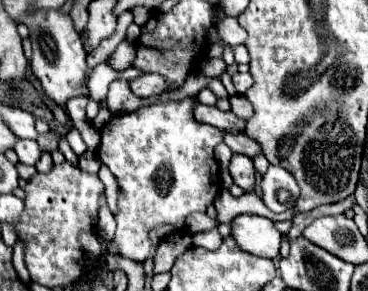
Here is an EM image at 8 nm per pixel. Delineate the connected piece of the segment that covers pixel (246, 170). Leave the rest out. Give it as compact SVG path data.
M234 154L230 160L230 176L236 186L240 186L244 192L254 192L256 178L254 178L254 166L252 160L244 154Z

